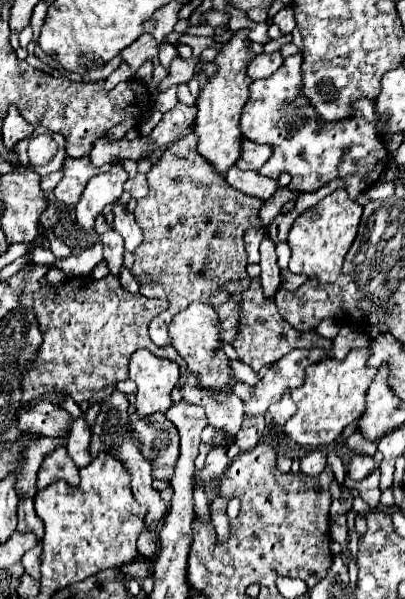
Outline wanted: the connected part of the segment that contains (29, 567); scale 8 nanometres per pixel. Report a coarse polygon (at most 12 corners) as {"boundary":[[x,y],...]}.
{"boundary":[[41,543],[23,555],[25,571],[39,583]]}

